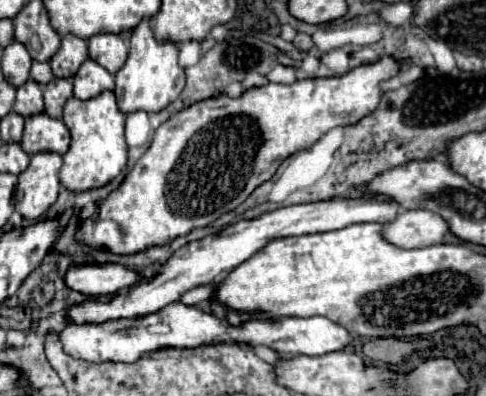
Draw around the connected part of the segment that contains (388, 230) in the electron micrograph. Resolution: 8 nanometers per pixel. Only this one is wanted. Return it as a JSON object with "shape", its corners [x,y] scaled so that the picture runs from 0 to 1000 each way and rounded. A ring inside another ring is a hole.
{"shape":[[[874,528],[829,533],[809,563],[792,563],[792,604],[825,629],[862,629],[895,614],[912,614],[912,598],[924,588],[924,563]]]}

